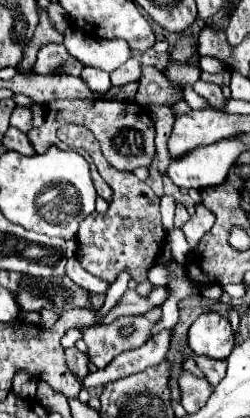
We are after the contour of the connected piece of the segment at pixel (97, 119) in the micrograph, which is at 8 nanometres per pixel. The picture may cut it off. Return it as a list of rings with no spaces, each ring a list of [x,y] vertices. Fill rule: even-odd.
[[[56,99],[46,105],[46,121],[42,127],[28,131],[28,139],[36,153],[44,153],[50,145],[56,145],[64,149],[64,145],[58,141],[58,119],[60,113],[70,113],[70,123],[84,125],[94,133],[94,137],[100,141],[102,153],[108,159],[108,163],[120,171],[132,171],[136,167],[150,167],[156,147],[154,147],[154,123],[144,107],[132,101],[114,101],[114,99]]]

